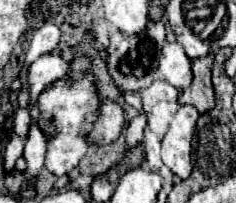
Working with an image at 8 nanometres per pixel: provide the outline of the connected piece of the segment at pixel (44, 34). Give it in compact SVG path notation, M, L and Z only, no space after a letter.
M56 25L40 27L30 41L30 49L25 54L23 65L30 66L30 63L34 63L38 57L52 53L58 47L58 43L60 43L60 29Z

